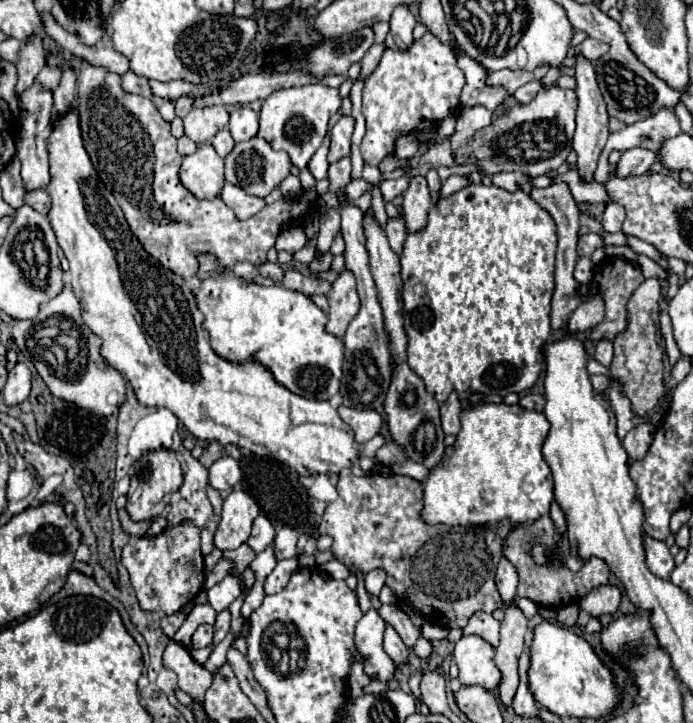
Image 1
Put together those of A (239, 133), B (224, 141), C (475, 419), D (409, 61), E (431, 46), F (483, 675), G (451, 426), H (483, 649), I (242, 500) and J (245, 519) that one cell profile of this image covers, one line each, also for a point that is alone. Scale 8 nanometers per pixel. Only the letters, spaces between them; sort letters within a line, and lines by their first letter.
A
B
C
D E
F H
G
I J

